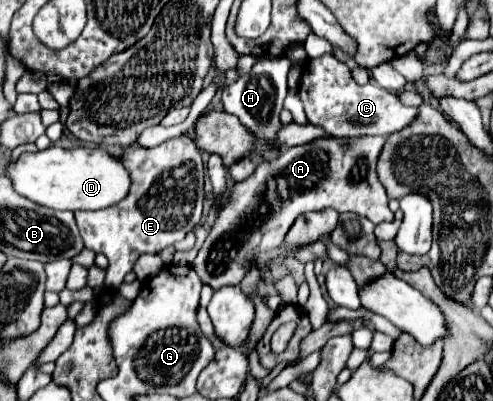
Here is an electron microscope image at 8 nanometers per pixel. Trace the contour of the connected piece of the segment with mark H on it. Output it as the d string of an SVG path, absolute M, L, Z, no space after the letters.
M259 58L259 62L255 62L255 66L249 74L245 74L235 84L231 84L223 90L225 112L235 114L247 130L253 130L259 136L259 152L255 152L251 158L263 160L267 150L275 142L275 132L279 130L279 124L281 124L279 112L283 108L283 100L287 94L289 66L291 66L291 62L287 58Z

